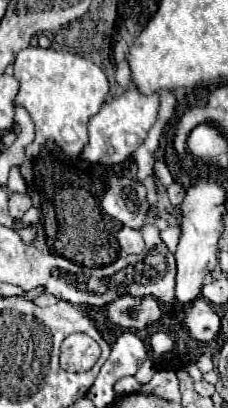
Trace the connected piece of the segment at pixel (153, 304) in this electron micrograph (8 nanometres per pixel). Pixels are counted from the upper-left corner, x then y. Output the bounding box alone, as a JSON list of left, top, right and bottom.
[106,295,164,327]

